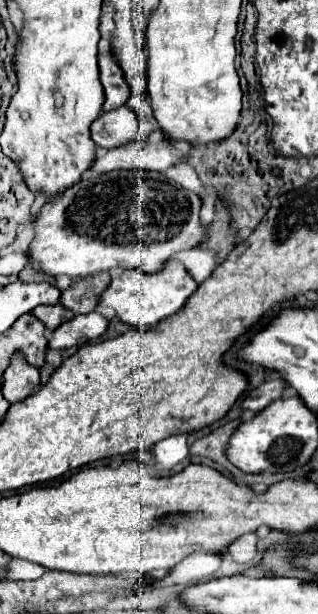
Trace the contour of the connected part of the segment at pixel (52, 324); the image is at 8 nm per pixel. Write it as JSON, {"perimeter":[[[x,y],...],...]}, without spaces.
{"perimeter":[[[55,304],[55,306],[37,306],[33,310],[33,314],[45,324],[47,330],[55,330],[59,328],[63,322],[67,322],[73,314],[67,312],[61,304]]]}

